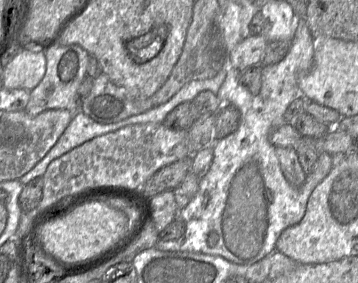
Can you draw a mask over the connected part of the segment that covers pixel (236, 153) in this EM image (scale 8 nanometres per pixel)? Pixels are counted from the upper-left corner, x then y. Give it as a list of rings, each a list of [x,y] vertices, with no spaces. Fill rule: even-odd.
[[[299,19],[290,50],[285,57],[276,64],[264,67],[263,84],[258,94],[251,94],[240,82],[240,70],[227,65],[211,79],[188,83],[165,104],[118,122],[100,123],[83,111],[77,111],[73,113],[71,122],[57,143],[31,172],[19,180],[25,185],[34,178],[42,177],[53,160],[97,136],[127,125],[162,123],[178,105],[192,102],[203,91],[211,91],[218,94],[223,105],[234,105],[240,111],[239,126],[227,137],[213,143],[214,157],[211,167],[200,179],[195,197],[179,211],[179,217],[184,224],[183,235],[169,241],[160,239],[155,247],[162,251],[186,251],[221,256],[241,265],[259,262],[276,251],[277,240],[286,228],[300,223],[306,213],[312,191],[333,167],[332,155],[321,152],[313,171],[306,176],[304,184],[295,188],[285,178],[276,154],[276,146],[270,141],[271,133],[287,122],[285,113],[288,106],[295,99],[302,97],[298,77],[312,66],[313,37],[305,20]]]

